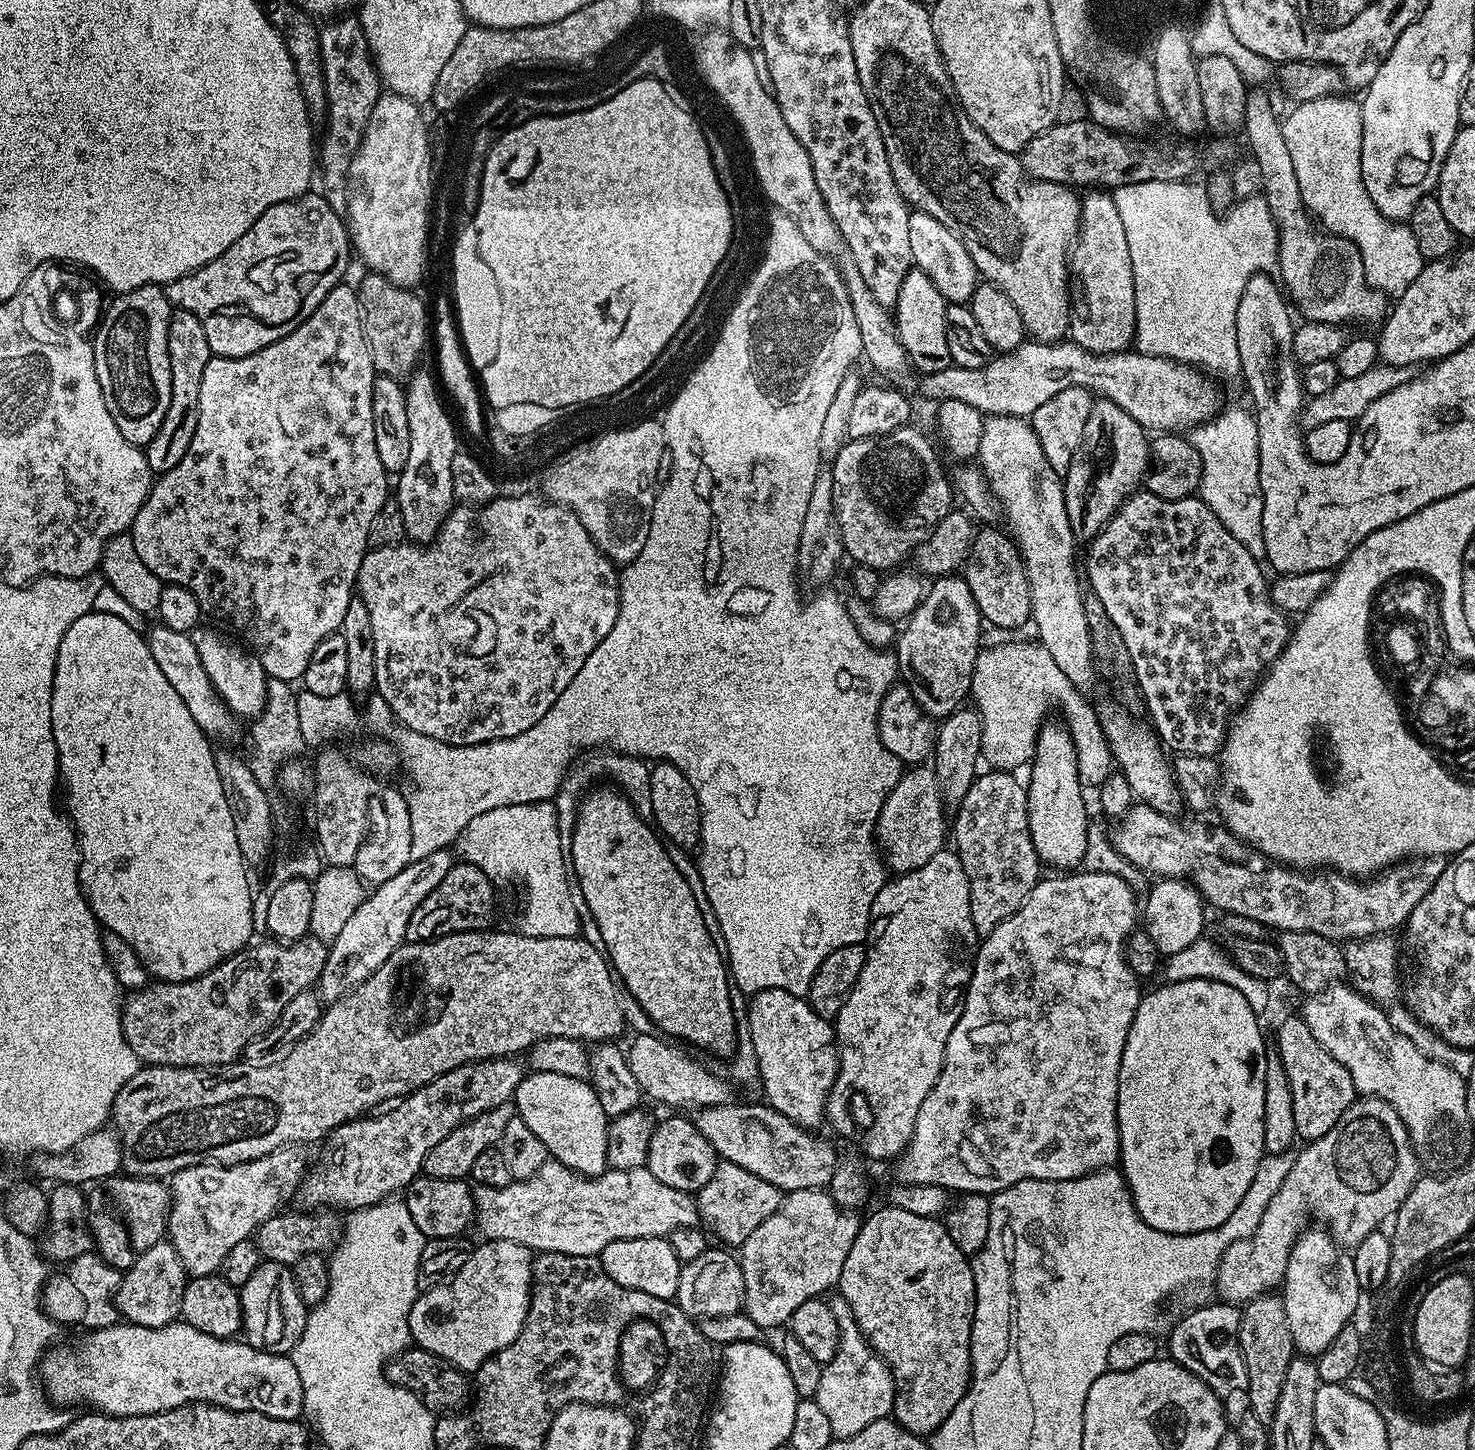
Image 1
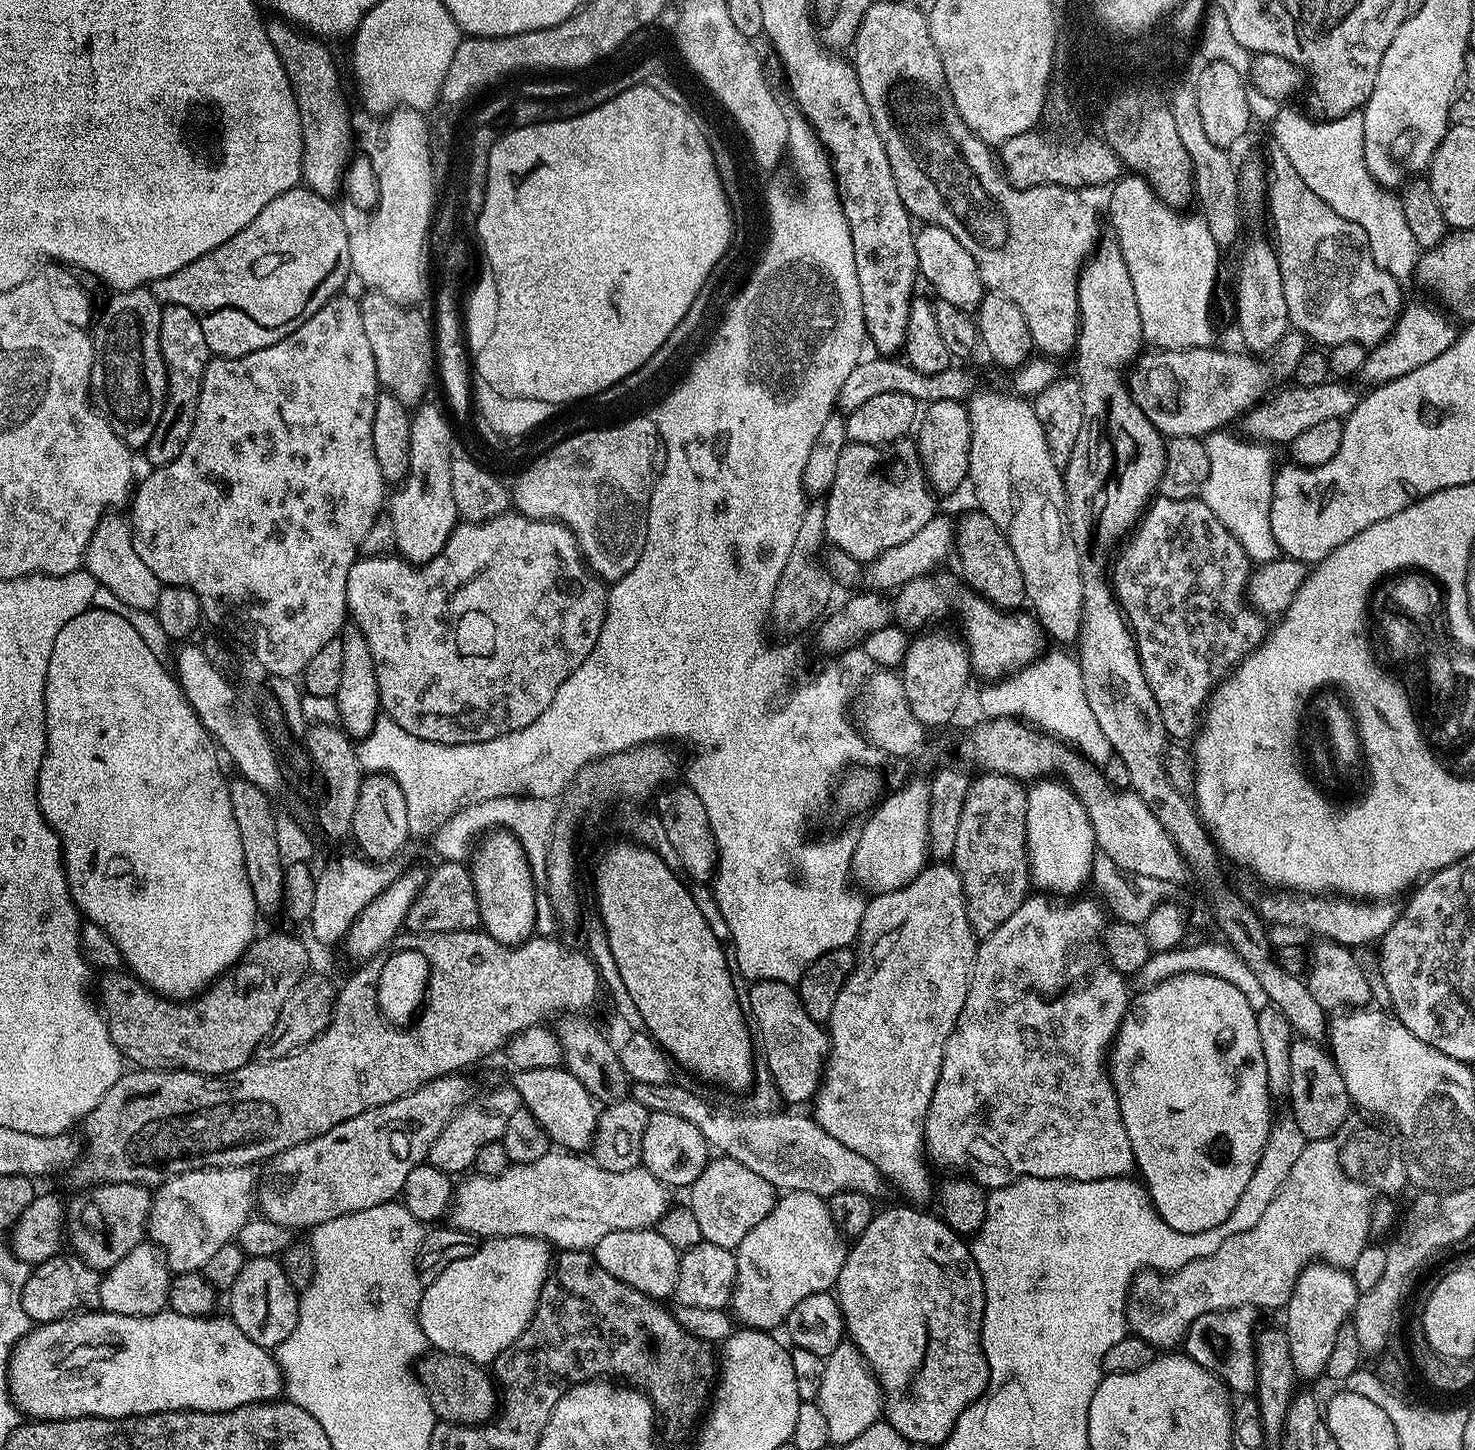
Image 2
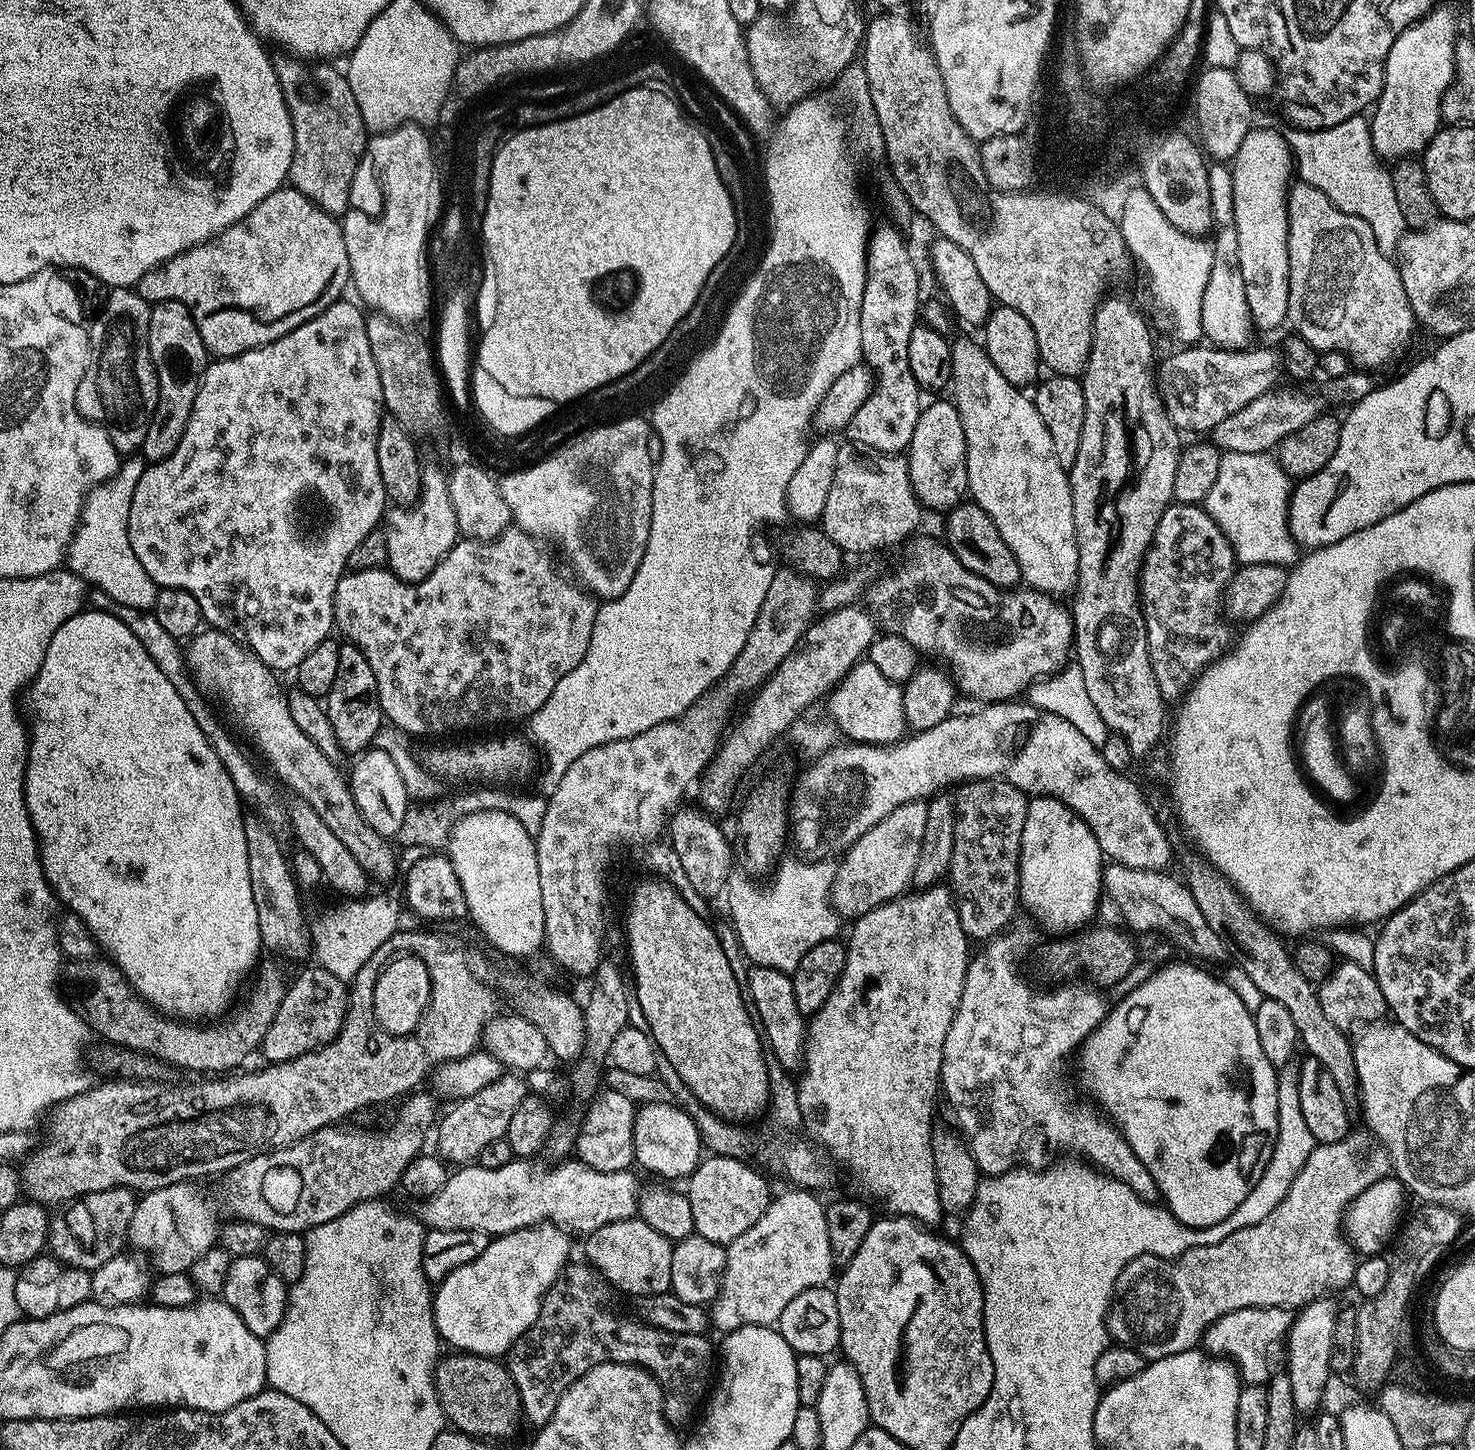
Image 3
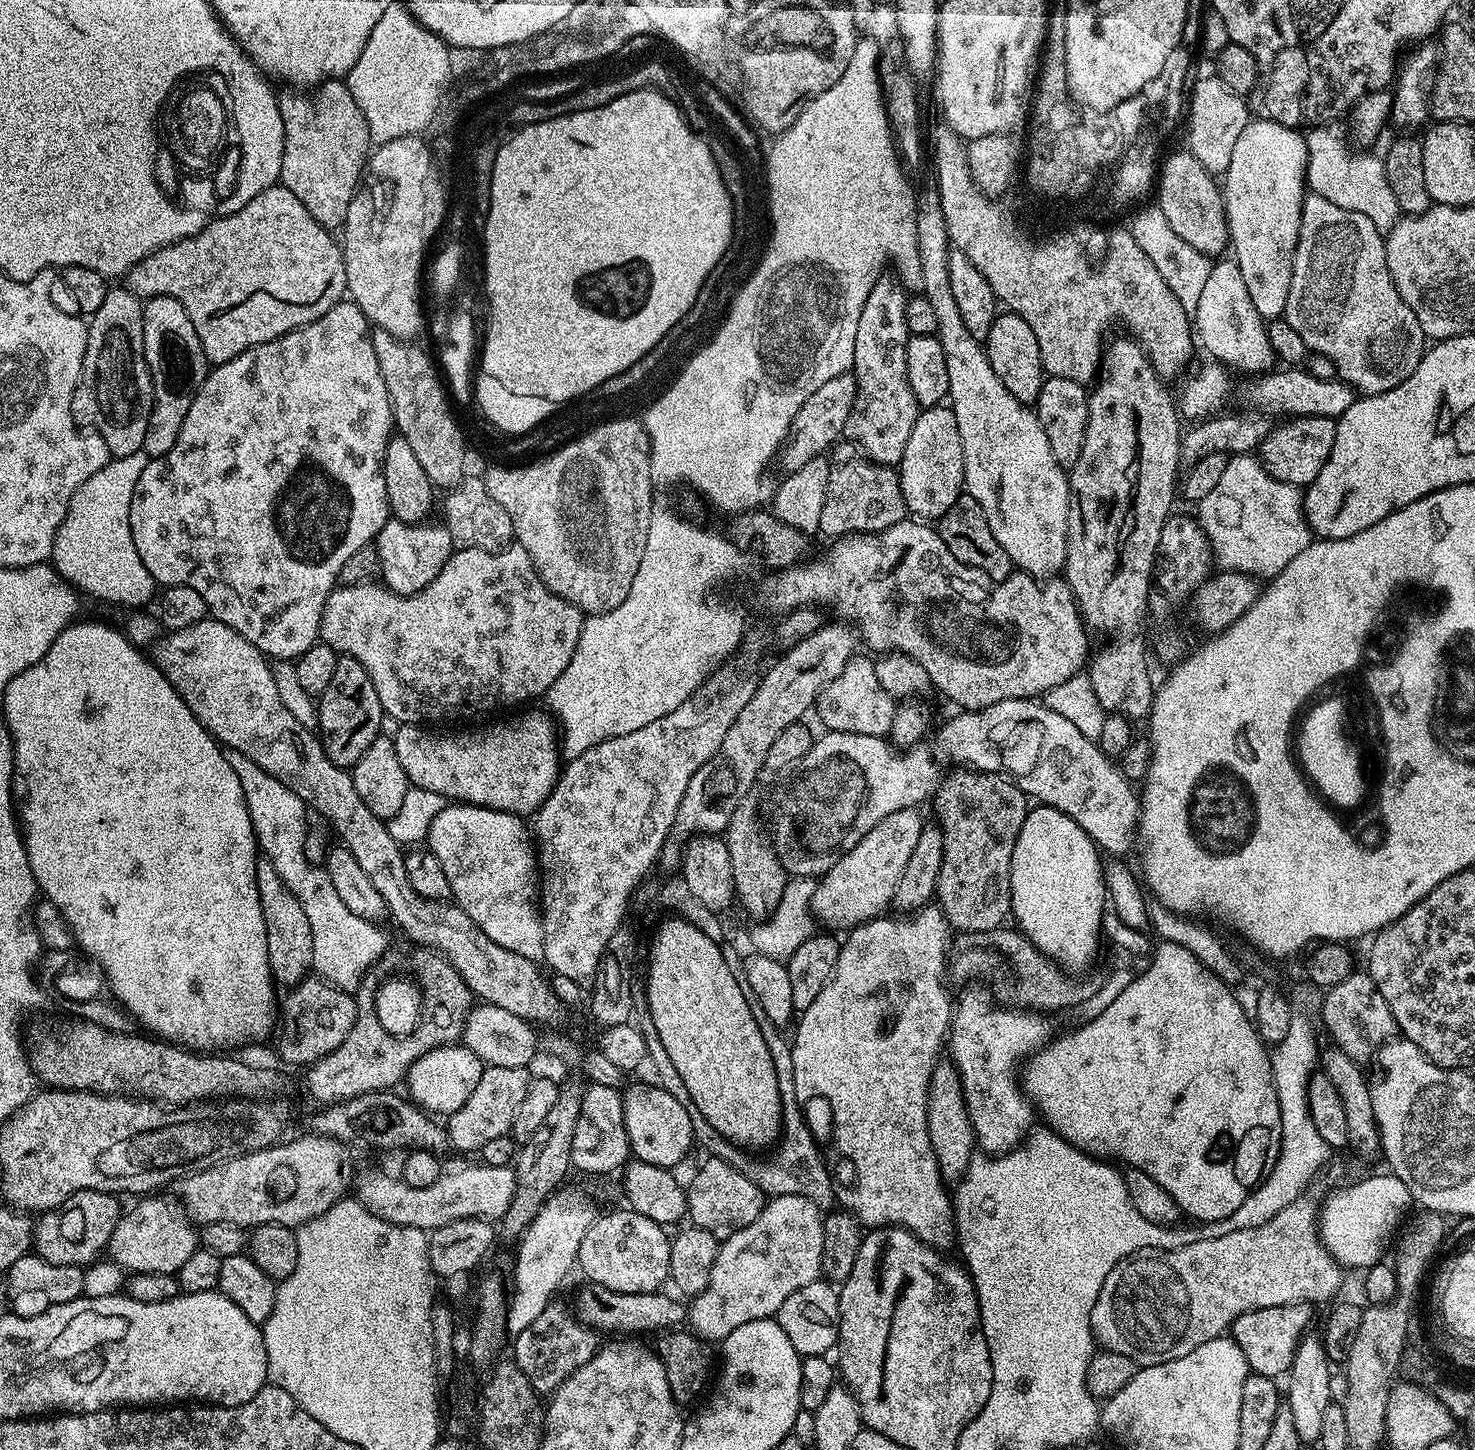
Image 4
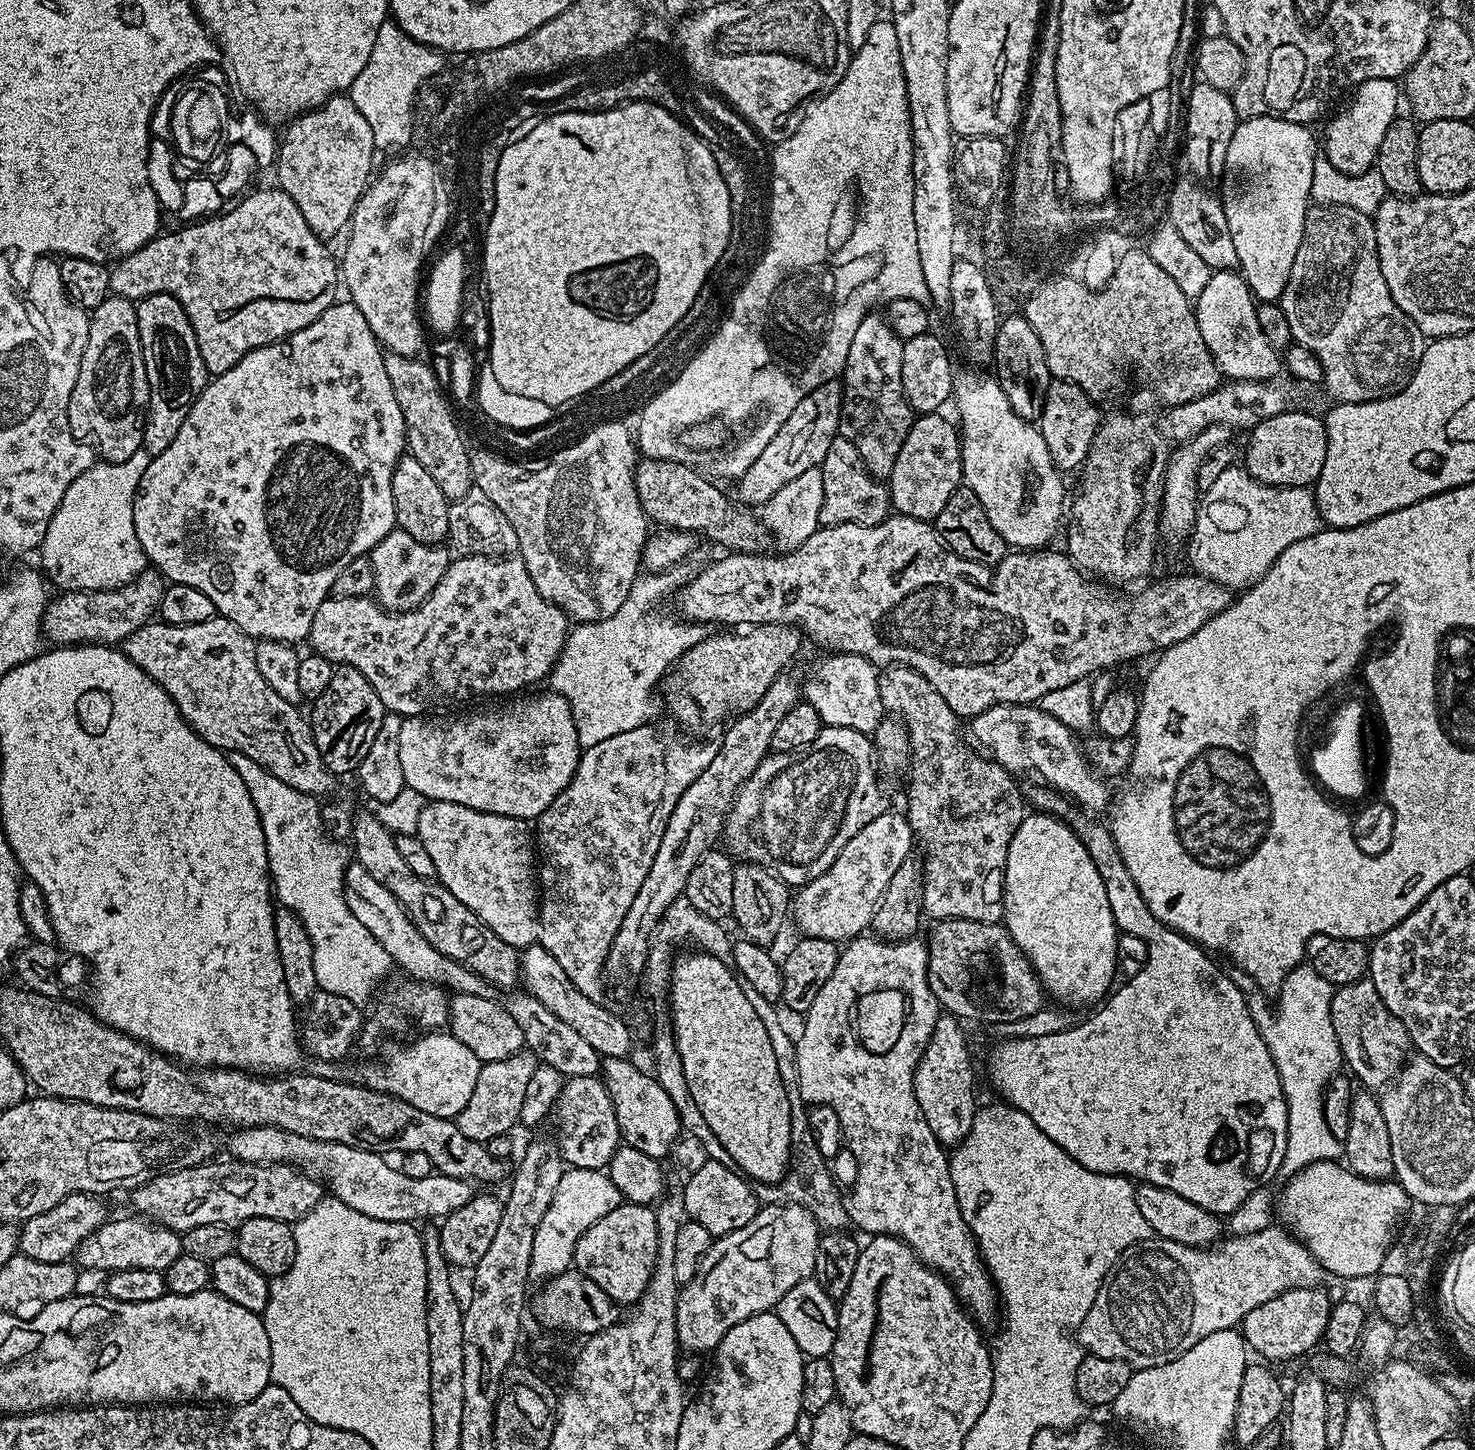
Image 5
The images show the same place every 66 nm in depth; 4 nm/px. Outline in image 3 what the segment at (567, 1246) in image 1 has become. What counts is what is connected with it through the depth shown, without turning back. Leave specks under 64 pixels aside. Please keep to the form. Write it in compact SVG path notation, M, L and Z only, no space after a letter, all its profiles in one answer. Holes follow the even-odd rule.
M513 1158L506 1166L498 1166L498 1170L457 1167L446 1186L419 1205L418 1219L429 1229L482 1231L495 1238L545 1222L569 1234L591 1234L610 1222L630 1220L637 1215L642 1184L636 1181L635 1171L603 1172L575 1158L549 1163L549 1168L536 1163L540 1162Z

